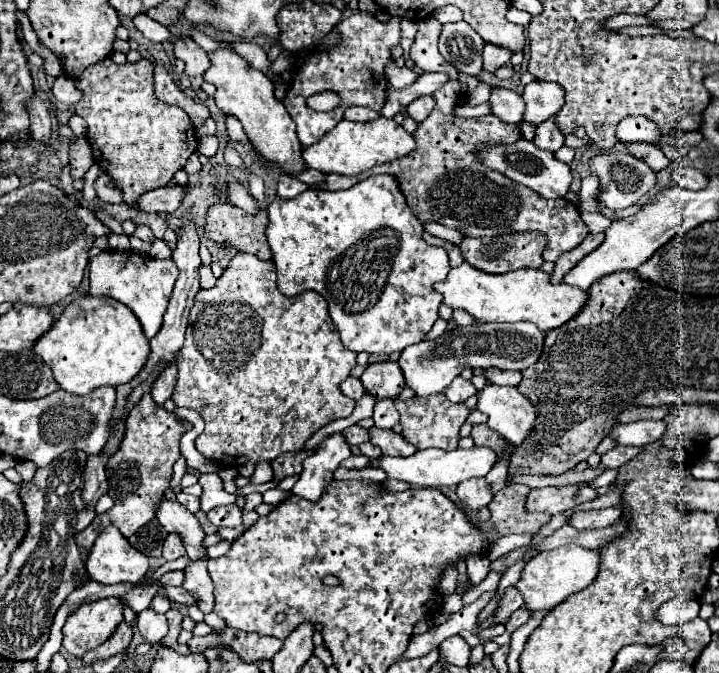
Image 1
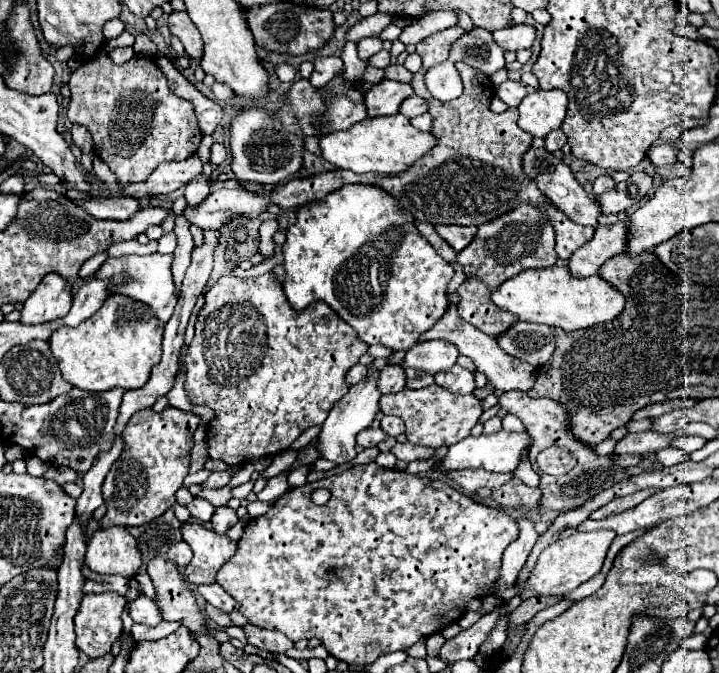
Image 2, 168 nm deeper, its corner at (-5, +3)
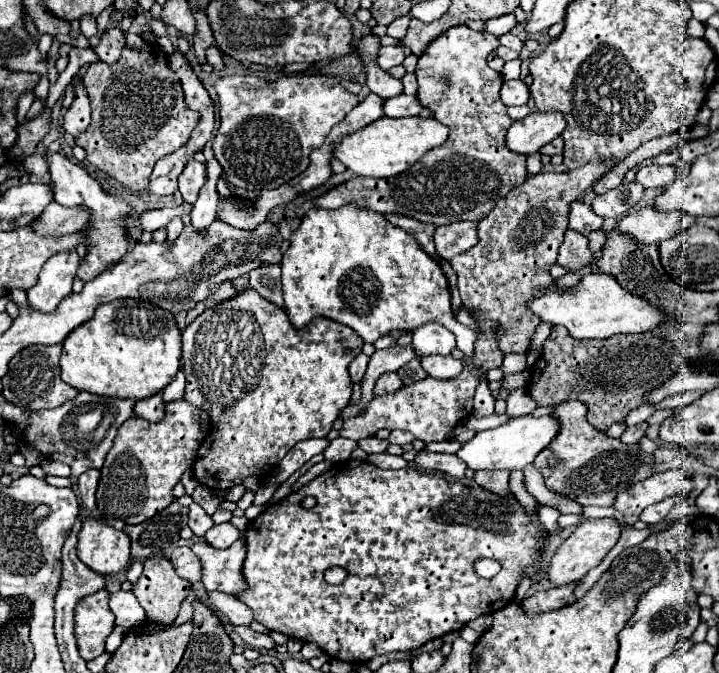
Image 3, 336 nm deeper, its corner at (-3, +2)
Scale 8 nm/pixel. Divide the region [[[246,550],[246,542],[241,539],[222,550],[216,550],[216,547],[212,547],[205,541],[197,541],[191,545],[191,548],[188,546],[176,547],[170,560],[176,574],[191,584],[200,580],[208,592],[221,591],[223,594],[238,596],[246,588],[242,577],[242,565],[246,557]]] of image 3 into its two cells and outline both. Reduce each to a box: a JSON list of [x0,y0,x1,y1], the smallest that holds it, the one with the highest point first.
[[191,540,246,596],[170,546,202,584]]

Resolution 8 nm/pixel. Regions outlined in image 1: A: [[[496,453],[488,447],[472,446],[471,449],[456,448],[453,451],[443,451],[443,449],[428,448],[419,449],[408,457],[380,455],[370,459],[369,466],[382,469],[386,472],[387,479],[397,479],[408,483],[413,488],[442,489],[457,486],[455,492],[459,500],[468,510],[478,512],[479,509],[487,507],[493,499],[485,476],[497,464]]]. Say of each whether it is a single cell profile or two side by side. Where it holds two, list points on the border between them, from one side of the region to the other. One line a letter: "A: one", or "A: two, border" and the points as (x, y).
A: two, border (484, 477), (468, 478), (457, 486)

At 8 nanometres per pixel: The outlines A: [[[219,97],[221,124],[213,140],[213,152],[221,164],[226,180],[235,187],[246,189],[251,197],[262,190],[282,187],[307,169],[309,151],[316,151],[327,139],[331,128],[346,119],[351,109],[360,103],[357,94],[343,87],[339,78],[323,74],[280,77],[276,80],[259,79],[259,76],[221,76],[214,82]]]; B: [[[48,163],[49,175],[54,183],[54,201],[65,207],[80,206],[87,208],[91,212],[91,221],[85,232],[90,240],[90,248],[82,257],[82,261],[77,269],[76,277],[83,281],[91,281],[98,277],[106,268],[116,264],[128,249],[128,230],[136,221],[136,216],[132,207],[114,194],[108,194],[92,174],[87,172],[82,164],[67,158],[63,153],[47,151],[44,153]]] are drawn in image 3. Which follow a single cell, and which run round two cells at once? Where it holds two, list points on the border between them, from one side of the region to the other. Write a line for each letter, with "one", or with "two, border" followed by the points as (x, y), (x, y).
A: one
B: one

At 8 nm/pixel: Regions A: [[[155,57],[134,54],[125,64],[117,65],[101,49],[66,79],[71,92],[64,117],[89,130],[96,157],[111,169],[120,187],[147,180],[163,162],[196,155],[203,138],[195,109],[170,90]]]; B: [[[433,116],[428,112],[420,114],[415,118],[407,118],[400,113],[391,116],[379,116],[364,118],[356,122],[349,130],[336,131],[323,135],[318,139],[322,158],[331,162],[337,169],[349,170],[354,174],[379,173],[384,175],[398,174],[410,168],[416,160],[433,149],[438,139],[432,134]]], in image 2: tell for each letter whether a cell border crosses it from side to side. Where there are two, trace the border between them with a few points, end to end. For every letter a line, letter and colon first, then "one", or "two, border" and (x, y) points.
A: one
B: two, border (410, 119), (409, 121), (418, 129), (431, 131)

